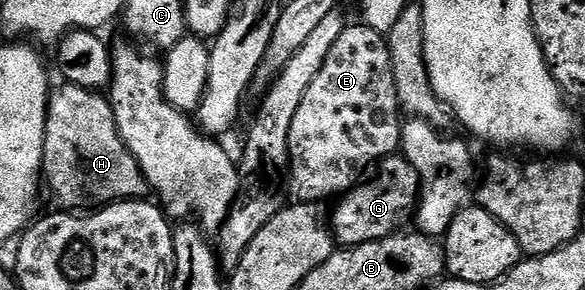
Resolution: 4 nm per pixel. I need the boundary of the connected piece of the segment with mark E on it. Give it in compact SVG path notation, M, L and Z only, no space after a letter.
M347 26L344 34L336 41L336 45L332 45L328 61L324 61L320 73L316 73L312 85L308 85L308 93L304 93L304 101L300 101L296 117L292 117L292 129L288 137L290 146L288 195L291 195L291 200L299 203L321 204L322 199L333 200L335 197L345 195L347 191L353 191L363 182L370 163L377 164L386 156L395 154L402 142L404 116L398 106L387 36L381 35L371 27L357 26Z

